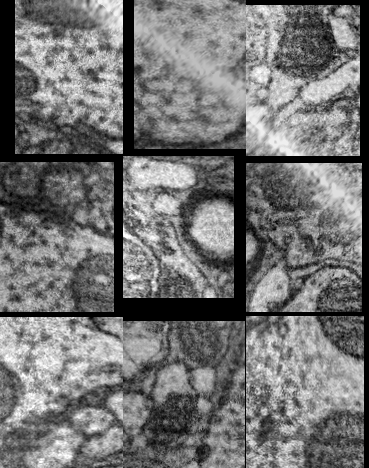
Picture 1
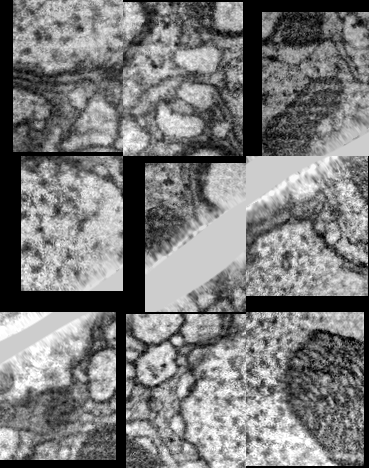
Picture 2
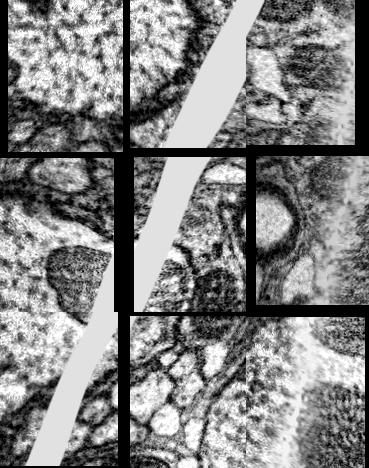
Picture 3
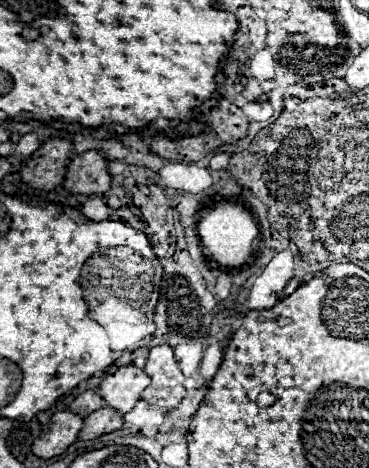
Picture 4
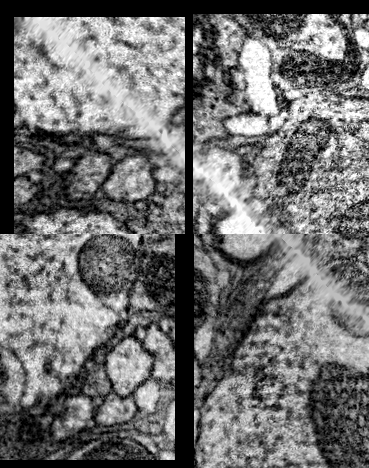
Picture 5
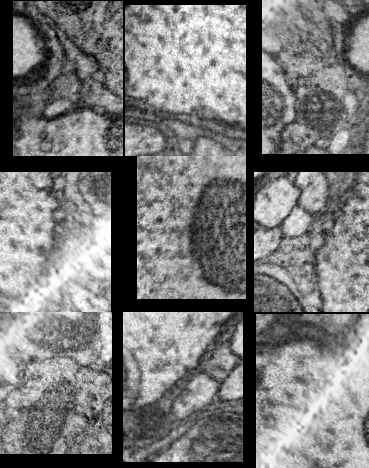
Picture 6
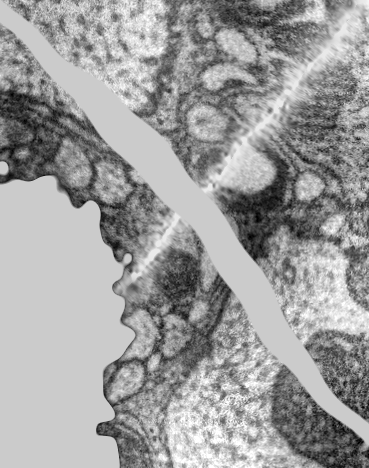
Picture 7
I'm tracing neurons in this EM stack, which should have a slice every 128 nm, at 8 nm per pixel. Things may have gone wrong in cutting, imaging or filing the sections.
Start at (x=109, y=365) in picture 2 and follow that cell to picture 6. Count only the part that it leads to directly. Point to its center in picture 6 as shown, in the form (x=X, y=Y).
(x=200, y=392)

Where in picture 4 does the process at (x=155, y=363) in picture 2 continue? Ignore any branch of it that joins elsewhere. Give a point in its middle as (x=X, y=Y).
(x=104, y=421)

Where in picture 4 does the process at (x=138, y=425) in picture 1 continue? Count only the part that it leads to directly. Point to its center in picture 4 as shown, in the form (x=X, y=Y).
(x=121, y=392)

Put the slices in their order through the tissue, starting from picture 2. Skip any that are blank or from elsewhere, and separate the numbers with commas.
2, 7, 6, 5, 3, 4, 1

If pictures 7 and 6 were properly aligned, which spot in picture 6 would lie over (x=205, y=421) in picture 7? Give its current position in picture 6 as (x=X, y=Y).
(x=361, y=258)

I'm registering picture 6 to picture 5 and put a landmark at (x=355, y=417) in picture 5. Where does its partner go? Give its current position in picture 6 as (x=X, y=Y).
(x=236, y=238)

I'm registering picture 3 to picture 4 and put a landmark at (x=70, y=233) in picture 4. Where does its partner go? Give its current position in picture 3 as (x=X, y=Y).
(x=29, y=231)

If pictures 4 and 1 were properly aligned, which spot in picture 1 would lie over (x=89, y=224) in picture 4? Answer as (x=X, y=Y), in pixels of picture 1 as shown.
(x=80, y=229)

